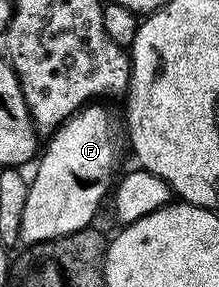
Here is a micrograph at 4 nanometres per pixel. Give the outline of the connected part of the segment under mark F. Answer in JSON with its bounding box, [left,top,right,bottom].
[19,101,125,245]

